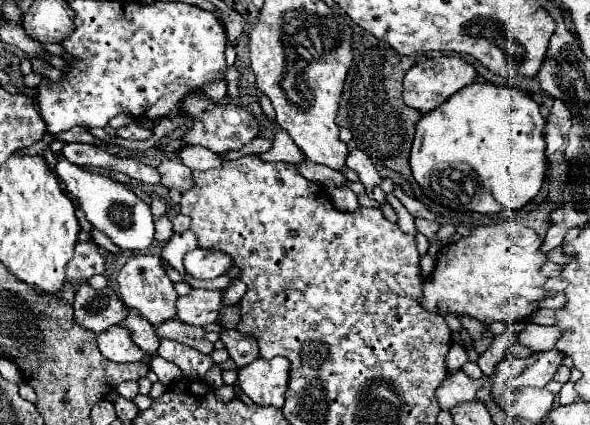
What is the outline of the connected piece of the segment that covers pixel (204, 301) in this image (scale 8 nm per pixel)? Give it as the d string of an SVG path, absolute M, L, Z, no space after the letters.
M191 290L187 296L179 296L179 320L193 326L207 326L221 318L225 290Z

